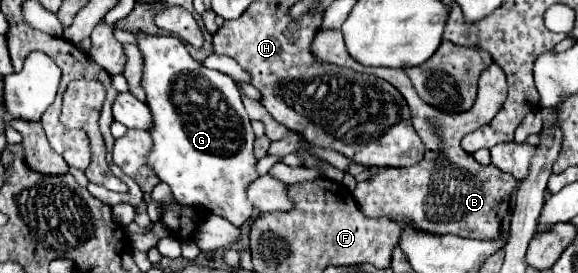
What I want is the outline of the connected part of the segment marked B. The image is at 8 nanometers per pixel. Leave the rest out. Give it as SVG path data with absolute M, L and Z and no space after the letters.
M332 28L320 30L314 38L312 52L322 62L346 66L356 72L374 74L390 82L394 88L398 88L398 92L408 102L412 124L420 134L422 142L426 144L426 154L420 164L410 168L384 168L372 180L360 182L352 192L360 210L370 218L386 216L398 226L408 224L412 228L418 228L420 232L454 234L454 236L478 238L478 240L496 238L500 232L502 218L508 212L510 198L518 188L518 180L514 180L514 176L510 174L498 172L498 168L492 164L490 166L478 164L470 154L466 154L460 148L460 140L468 132L474 132L478 126L488 124L502 108L506 100L506 90L508 90L502 68L492 64L480 74L478 98L468 112L446 114L420 100L420 96L414 92L414 86L410 84L410 78L402 68L366 68L354 62L352 56L346 52L340 30L332 30Z

